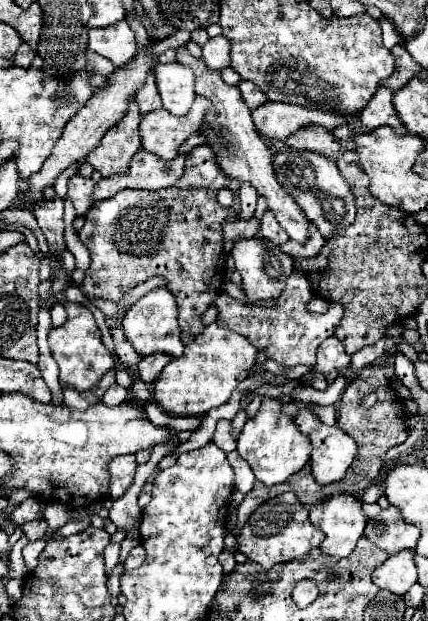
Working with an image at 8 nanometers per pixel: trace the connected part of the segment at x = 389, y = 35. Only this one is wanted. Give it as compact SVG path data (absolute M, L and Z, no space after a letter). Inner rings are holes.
M381 17L381 27L383 27L383 39L385 39L385 45L391 49L393 45L397 45L397 43L403 43L405 39L399 35L399 31L397 31L397 27L393 25L393 21L391 19L387 19L387 17Z

